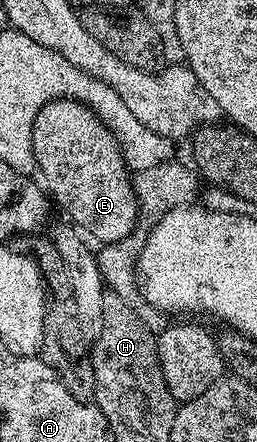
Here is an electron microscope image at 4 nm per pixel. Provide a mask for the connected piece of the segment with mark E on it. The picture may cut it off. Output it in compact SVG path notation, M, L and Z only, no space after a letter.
M73 99L50 101L34 121L32 135L34 148L34 163L37 172L42 172L41 180L44 188L52 198L53 204L58 205L67 213L69 220L87 238L102 245L114 245L120 239L129 237L138 225L138 189L130 182L131 170L126 167L126 158L122 156L122 148L114 137L114 133L86 105Z

